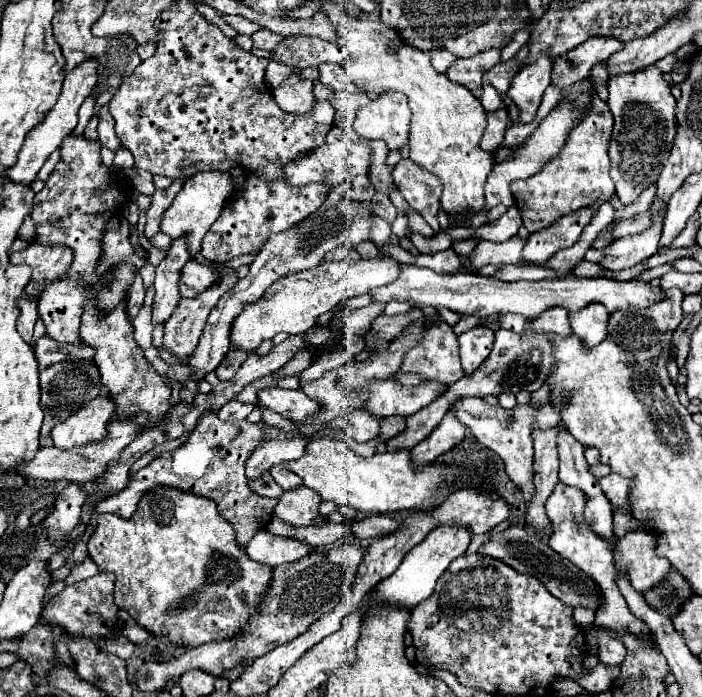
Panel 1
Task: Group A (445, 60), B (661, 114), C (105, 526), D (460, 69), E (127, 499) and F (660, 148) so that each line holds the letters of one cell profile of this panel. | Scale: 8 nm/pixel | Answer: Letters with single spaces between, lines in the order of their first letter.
A
B F
C
D
E

